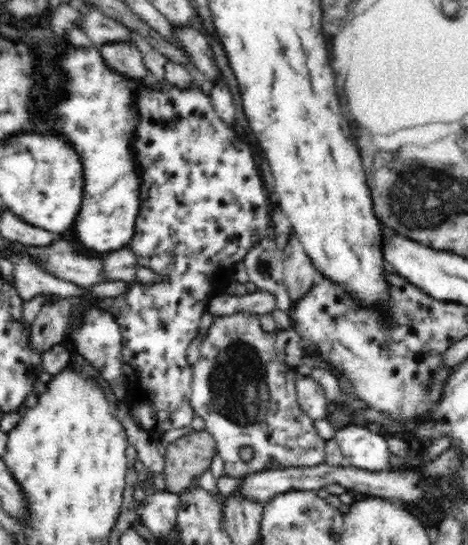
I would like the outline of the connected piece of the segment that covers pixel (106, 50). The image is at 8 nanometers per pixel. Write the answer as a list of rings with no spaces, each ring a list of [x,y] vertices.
[[[115,41],[98,47],[105,63],[113,70],[128,79],[151,81],[150,71],[145,68],[143,55],[134,41]]]

